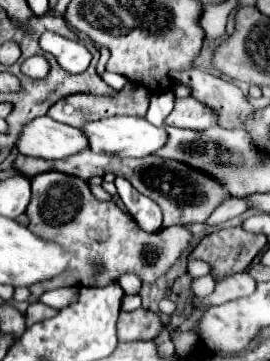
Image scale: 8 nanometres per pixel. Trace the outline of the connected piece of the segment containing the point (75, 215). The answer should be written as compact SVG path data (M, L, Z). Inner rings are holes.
M43 172L31 178L33 194L25 210L29 216L29 230L43 240L57 242L63 248L75 252L75 266L67 266L65 272L51 280L29 286L29 304L39 302L41 294L62 287L104 287L121 276L121 272L133 272L145 282L155 282L169 266L181 256L191 240L191 232L183 226L163 228L157 234L143 232L115 202L97 202L89 192L87 182L61 174ZM101 262L101 272L95 272L95 264Z

